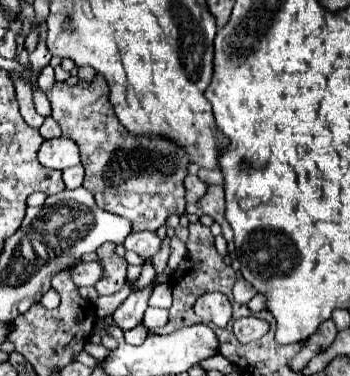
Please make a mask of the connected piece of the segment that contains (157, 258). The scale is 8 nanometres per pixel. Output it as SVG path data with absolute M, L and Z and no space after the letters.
M165 236L165 238L161 240L161 248L159 248L159 252L153 256L153 264L155 264L155 270L157 270L157 274L165 270L165 266L167 266L167 260L169 260L169 238Z

